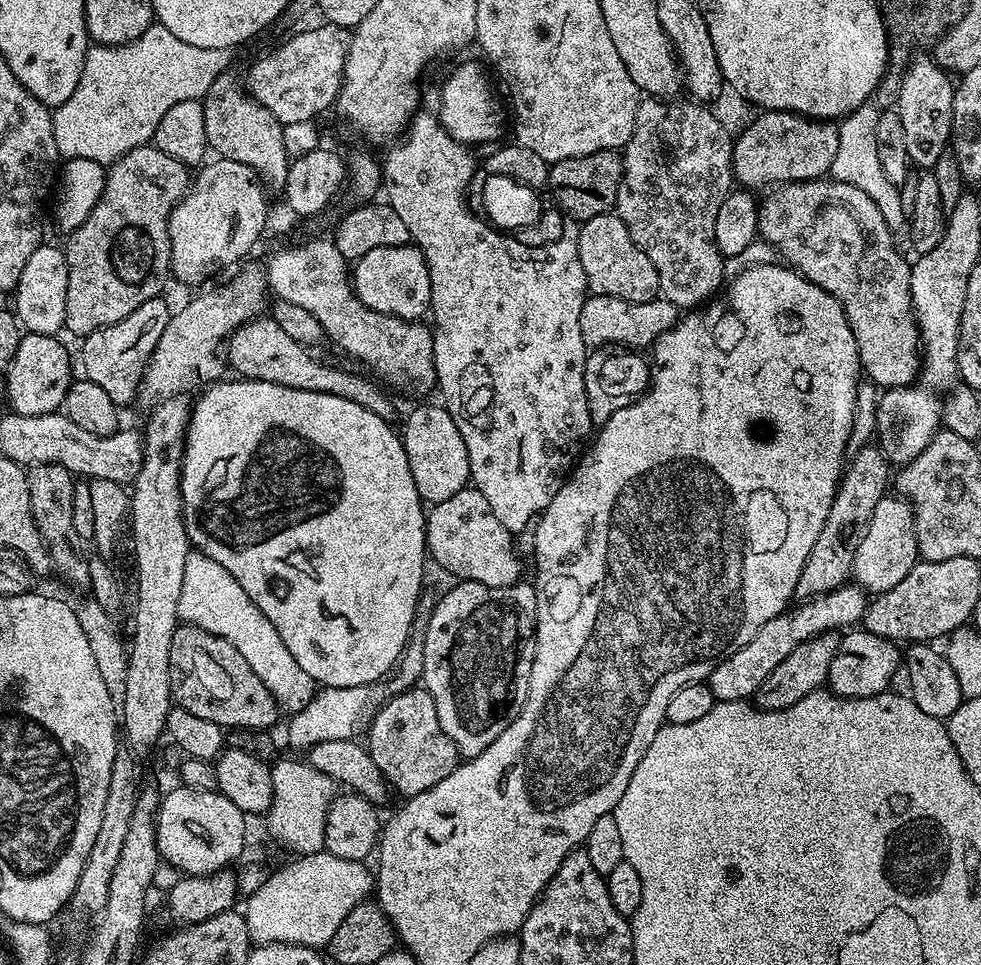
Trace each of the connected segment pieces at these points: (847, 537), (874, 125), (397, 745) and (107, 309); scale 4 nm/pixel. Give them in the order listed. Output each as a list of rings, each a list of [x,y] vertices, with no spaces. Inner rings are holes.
[[[865,446],[855,449],[840,477],[836,497],[830,506],[830,514],[826,514],[826,526],[822,526],[814,547],[806,557],[806,566],[802,566],[802,574],[798,574],[795,595],[797,601],[815,600],[818,596],[825,596],[845,587],[852,580],[858,542],[862,542],[862,534],[866,534],[866,526],[870,526],[870,514],[874,514],[874,506],[878,506],[878,502],[890,488],[888,471],[890,465],[879,447]]]
[[[871,102],[858,106],[849,116],[839,121],[838,127],[838,154],[834,154],[832,163],[831,179],[838,182],[846,182],[858,186],[866,198],[874,201],[874,206],[882,210],[889,228],[899,230],[905,227],[905,220],[902,218],[901,199],[899,198],[899,187],[886,178],[882,166],[878,162],[878,118],[881,111]]]
[[[413,686],[389,697],[376,710],[371,724],[370,751],[374,762],[389,785],[401,792],[401,797],[417,796],[422,790],[430,790],[430,786],[438,786],[456,768],[456,743],[442,730],[438,706],[434,706],[434,698],[430,698],[427,688]]]
[[[146,143],[142,146],[138,146],[134,150],[130,150],[130,154],[118,158],[107,169],[104,177],[104,189],[98,198],[98,202],[94,206],[94,210],[90,210],[90,214],[86,220],[82,222],[82,226],[78,226],[67,237],[68,244],[65,243],[63,245],[64,257],[68,263],[68,273],[70,274],[70,282],[66,286],[66,318],[64,319],[64,328],[67,329],[67,331],[72,331],[77,338],[89,336],[90,333],[94,330],[98,330],[102,326],[110,326],[114,322],[122,322],[122,318],[126,318],[126,314],[134,314],[134,310],[138,310],[138,306],[142,306],[142,302],[157,299],[157,297],[163,293],[160,291],[163,290],[164,283],[170,280],[170,269],[172,266],[168,219],[176,203],[188,193],[189,187],[189,165],[178,162],[178,158],[170,158],[170,154],[162,154],[162,150],[158,150],[151,143]]]

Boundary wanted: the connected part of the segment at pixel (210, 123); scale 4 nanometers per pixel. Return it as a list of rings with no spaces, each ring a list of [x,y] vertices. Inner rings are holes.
[[[229,70],[214,78],[214,86],[210,86],[202,101],[209,149],[216,152],[217,157],[250,166],[265,189],[283,189],[290,163],[283,142],[284,125],[274,118],[274,114],[270,114],[270,110],[266,110],[266,106],[248,95],[241,77],[239,80],[234,73]]]

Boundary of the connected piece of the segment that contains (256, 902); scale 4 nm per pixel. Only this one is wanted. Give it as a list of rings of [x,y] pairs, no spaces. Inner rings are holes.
[[[327,850],[301,855],[294,860],[276,872],[271,871],[255,894],[247,897],[242,918],[253,945],[301,944],[307,948],[323,949],[334,938],[334,930],[342,926],[342,918],[346,918],[354,906],[363,903],[367,897],[365,895],[369,895],[373,889],[373,873],[363,861],[340,858]]]

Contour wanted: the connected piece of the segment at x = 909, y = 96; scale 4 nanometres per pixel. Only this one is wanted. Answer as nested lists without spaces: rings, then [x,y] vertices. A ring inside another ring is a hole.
[[[926,54],[926,56],[920,56],[916,61],[912,60],[911,63],[907,65],[907,67],[903,70],[903,76],[901,78],[901,90],[898,101],[898,111],[900,113],[900,117],[902,118],[902,131],[906,133],[906,154],[910,154],[910,158],[912,159],[913,165],[917,169],[920,170],[932,170],[935,164],[938,162],[938,158],[942,157],[944,152],[949,151],[950,141],[952,139],[952,107],[954,106],[954,80],[951,75],[944,69],[940,68],[939,65],[936,64],[936,61],[933,59],[931,55]]]

